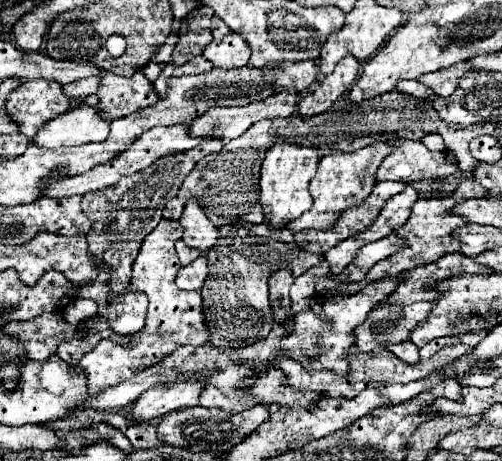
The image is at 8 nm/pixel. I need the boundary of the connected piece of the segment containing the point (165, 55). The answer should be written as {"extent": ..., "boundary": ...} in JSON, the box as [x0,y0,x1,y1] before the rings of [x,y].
{"extent":[153,21,179,63],"boundary":[[[179,21],[173,23],[171,35],[169,35],[167,41],[155,51],[153,61],[159,61],[159,63],[169,63],[169,61],[171,61],[171,51],[173,51],[173,47],[175,47],[175,43],[177,43],[177,33],[179,33]]]}

